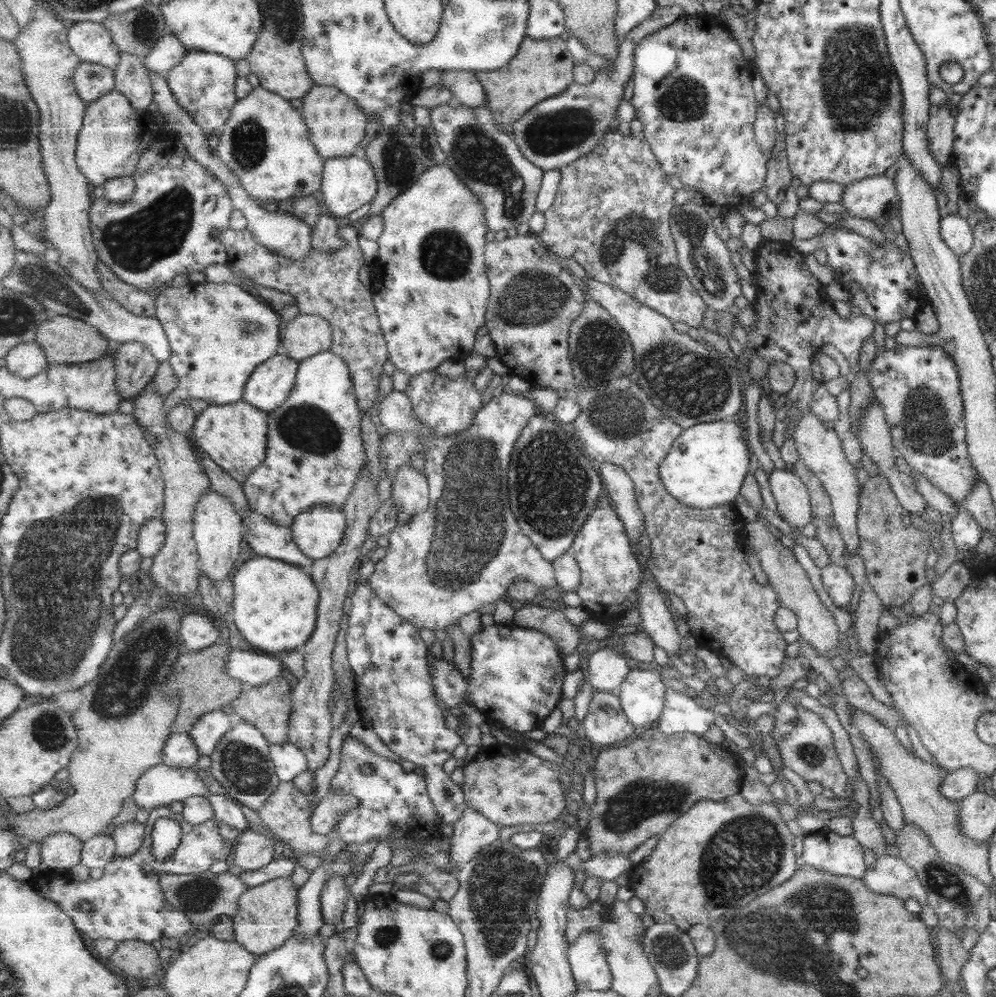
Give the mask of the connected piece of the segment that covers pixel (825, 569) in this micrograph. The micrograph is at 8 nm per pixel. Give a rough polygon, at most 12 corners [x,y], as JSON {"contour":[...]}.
{"contour":[[842,566],[820,568],[823,588],[833,604],[846,608],[853,579]]}

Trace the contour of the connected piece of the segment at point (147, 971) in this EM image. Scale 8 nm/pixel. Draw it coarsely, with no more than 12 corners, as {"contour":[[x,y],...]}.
{"contour":[[139,939],[119,942],[109,960],[141,980],[160,975],[159,951]]}

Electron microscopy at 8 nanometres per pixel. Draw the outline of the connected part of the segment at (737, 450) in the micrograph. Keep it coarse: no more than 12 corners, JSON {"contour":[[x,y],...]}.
{"contour":[[733,420],[685,429],[660,466],[696,509],[729,504],[746,472]]}

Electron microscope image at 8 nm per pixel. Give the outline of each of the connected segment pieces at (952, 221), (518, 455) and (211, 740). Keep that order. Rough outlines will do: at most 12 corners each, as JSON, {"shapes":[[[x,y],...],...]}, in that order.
{"shapes":[[[949,213],[938,220],[941,241],[957,257],[972,246],[964,218]],[[541,412],[508,468],[513,514],[551,562],[604,478]],[[205,713],[189,732],[203,756],[211,756],[233,729],[234,715]]]}

